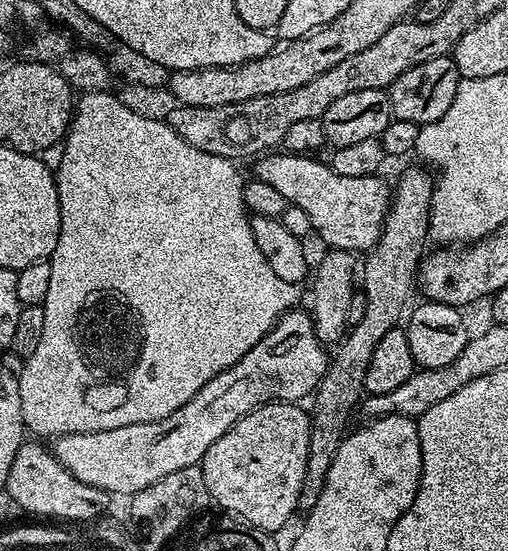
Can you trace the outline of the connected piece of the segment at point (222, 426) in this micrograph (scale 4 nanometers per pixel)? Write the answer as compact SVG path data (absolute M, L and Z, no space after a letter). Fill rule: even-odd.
M293 308L282 315L276 325L268 331L268 335L258 340L258 344L254 344L254 348L250 348L250 352L246 352L242 360L218 372L218 376L214 376L214 380L210 380L203 386L189 402L182 404L178 412L170 412L170 416L162 420L126 424L122 428L113 430L61 434L53 441L56 443L51 443L52 453L60 461L62 468L69 470L78 480L82 480L82 484L90 484L109 496L137 494L142 492L142 488L162 480L162 476L170 476L170 472L178 472L178 468L190 468L203 462L210 444L214 444L214 440L218 440L218 436L225 434L235 422L242 420L242 416L271 401L299 403L304 400L300 398L306 397L307 394L309 397L324 379L330 365L330 354L327 354L329 351L315 334L311 313L307 309L300 309Z

